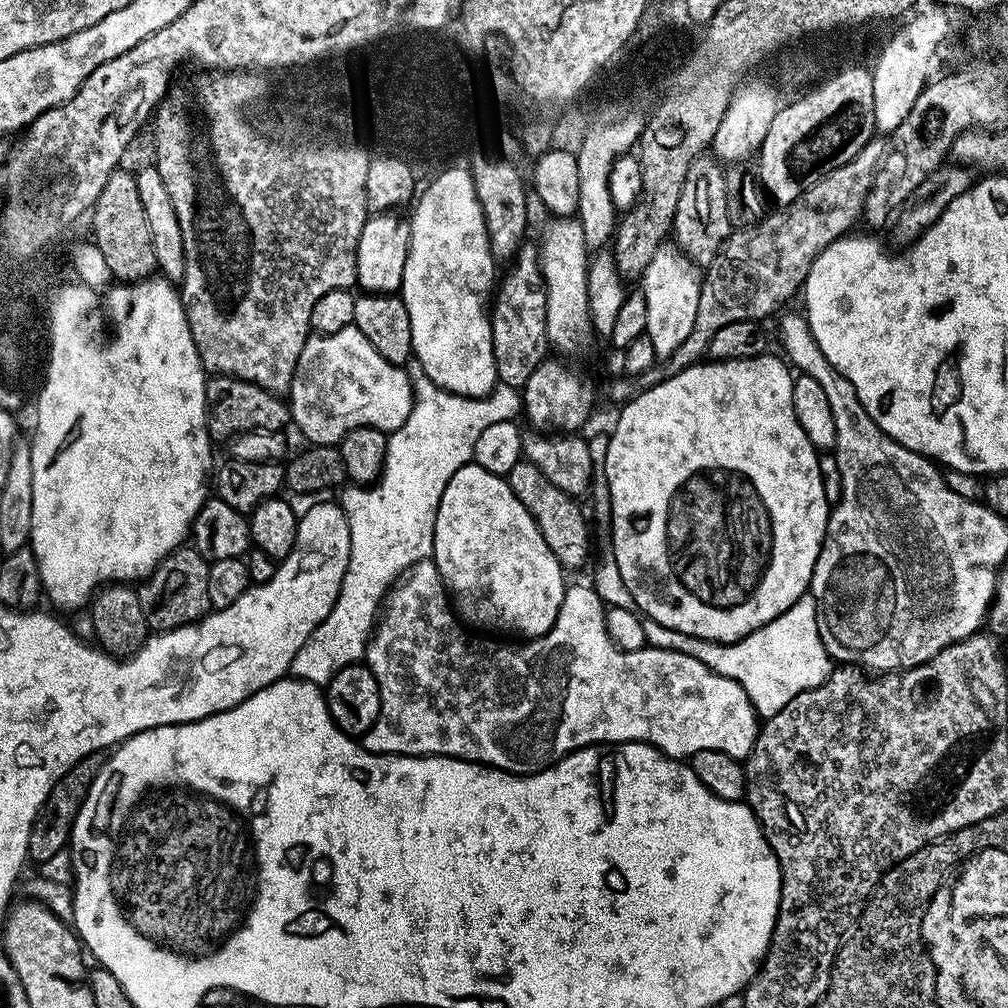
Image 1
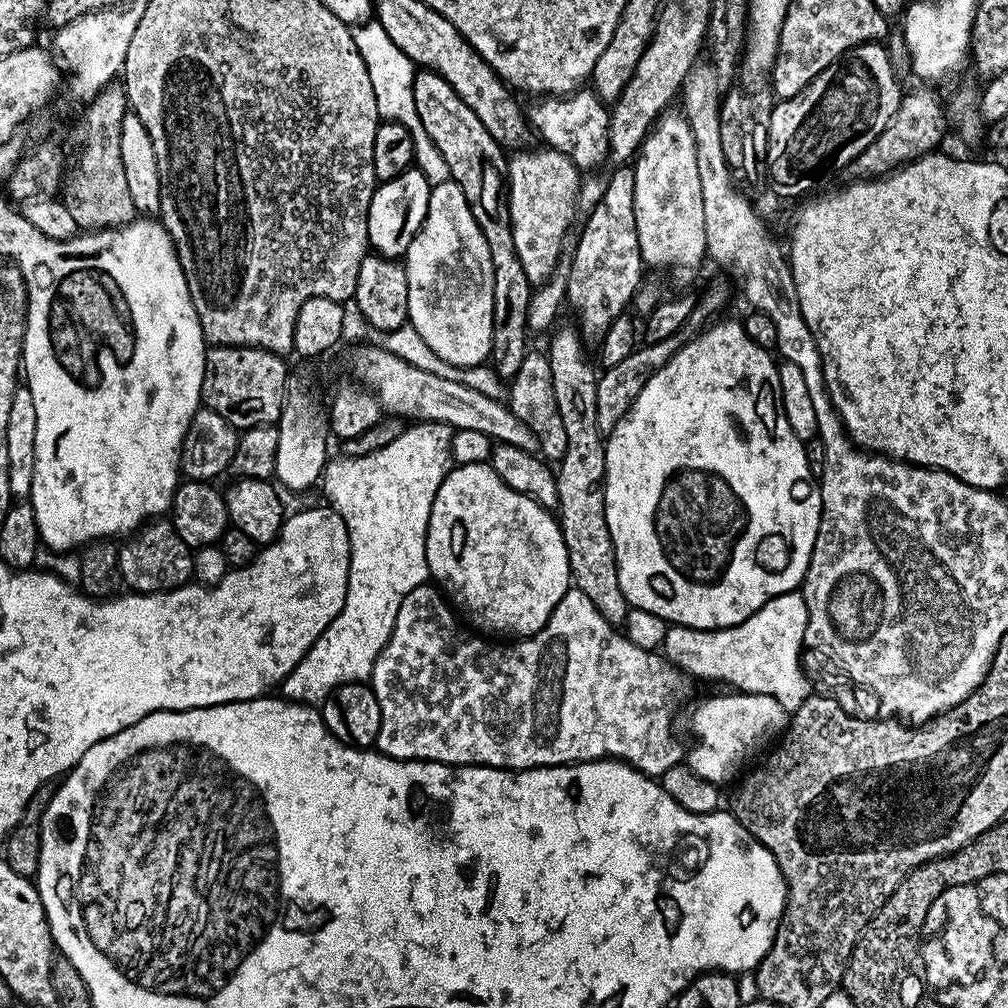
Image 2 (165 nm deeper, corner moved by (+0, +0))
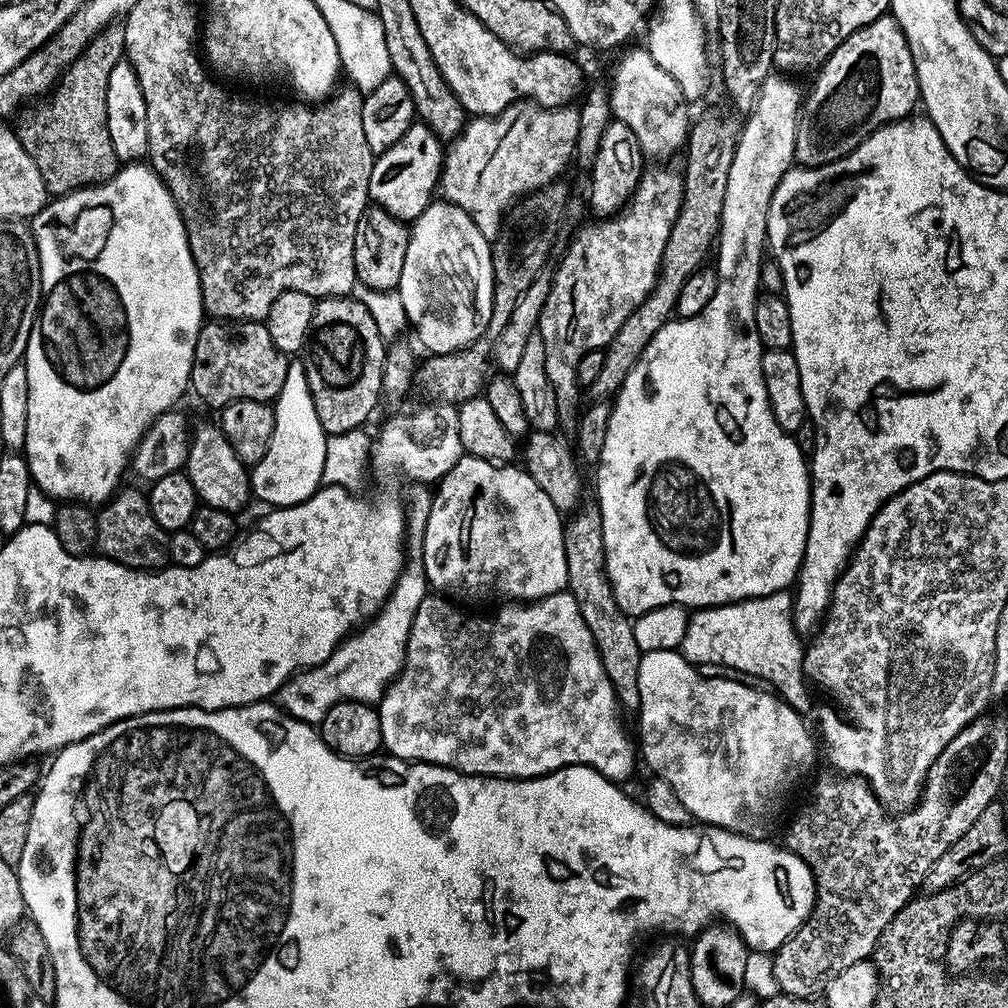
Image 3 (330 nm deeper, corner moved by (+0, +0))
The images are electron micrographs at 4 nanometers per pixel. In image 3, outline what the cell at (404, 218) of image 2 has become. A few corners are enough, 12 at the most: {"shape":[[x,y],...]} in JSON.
{"shape":[[423,122],[373,159],[371,203],[417,220],[440,183],[442,141]]}

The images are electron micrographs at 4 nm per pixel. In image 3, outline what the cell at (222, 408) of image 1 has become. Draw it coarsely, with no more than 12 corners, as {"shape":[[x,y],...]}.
{"shape":[[208,323],[191,391],[275,401],[290,360],[267,323]]}

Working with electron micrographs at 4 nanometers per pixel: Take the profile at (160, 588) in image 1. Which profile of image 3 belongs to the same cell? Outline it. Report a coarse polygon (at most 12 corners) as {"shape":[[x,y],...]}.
{"shape":[[121,487],[95,515],[99,555],[128,568],[169,563],[147,495]]}

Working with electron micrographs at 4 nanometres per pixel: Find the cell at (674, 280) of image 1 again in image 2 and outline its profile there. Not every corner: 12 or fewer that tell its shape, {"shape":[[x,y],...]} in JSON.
{"shape":[[659,117],[634,157],[645,265],[692,280],[706,210],[694,134]]}

